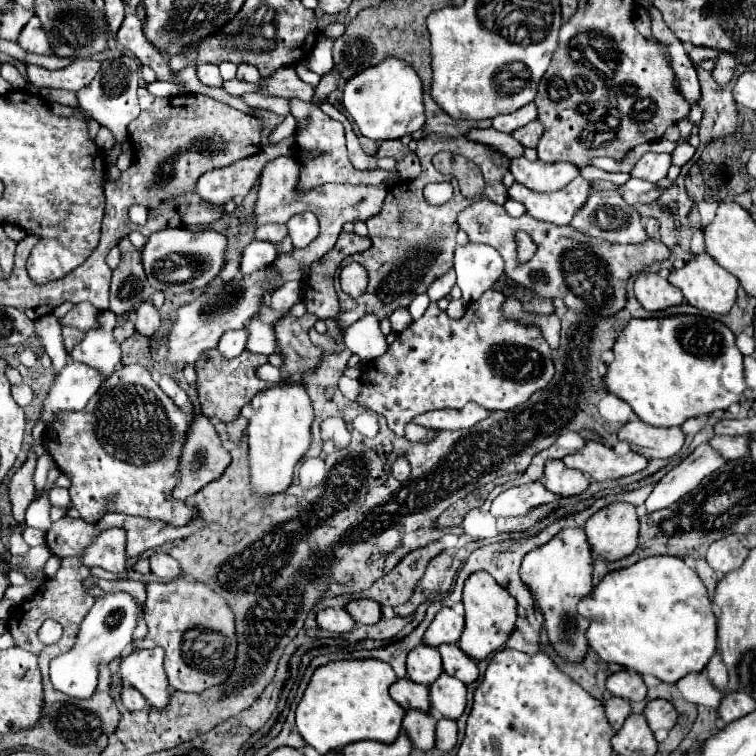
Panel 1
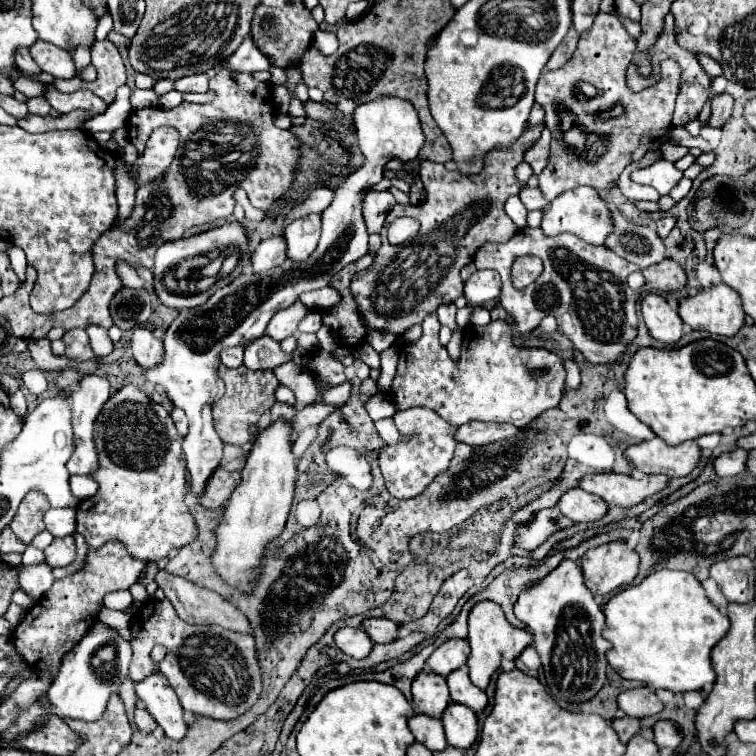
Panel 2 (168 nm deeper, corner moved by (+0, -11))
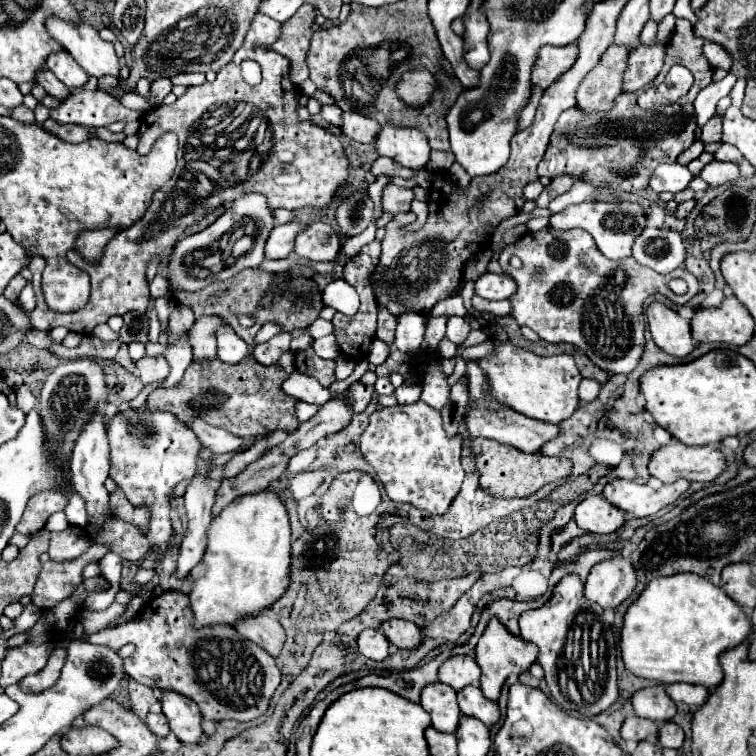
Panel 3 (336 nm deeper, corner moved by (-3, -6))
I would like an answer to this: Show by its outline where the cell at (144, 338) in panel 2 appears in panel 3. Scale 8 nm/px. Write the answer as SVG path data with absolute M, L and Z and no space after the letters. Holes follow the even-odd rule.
M144 356L136 362L136 368L138 368L138 378L142 380L144 386L150 386L150 384L160 384L166 380L170 368L168 368L168 362L164 360L164 356L158 356L158 358L150 358L150 356Z

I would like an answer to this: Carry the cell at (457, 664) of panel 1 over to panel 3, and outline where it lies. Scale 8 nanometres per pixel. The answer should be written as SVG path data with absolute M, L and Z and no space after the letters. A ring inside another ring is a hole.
M466 686L458 692L458 704L462 710L462 716L472 716L484 722L488 728L494 726L500 720L500 708L496 702L490 702L484 698L482 690L476 686Z

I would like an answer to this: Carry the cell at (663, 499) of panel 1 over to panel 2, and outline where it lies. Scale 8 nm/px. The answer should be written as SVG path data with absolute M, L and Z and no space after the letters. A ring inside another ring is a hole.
M735 449L735 451L723 453L715 459L713 471L717 473L717 477L733 477L745 469L745 461L747 461L747 451Z

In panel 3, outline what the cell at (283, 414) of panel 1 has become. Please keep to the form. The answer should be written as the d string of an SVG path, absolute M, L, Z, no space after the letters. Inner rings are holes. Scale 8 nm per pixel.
M272 490L250 494L236 498L230 502L210 524L206 534L206 554L204 576L192 578L192 590L188 594L190 608L194 614L196 628L212 626L212 624L228 624L234 626L242 618L258 616L264 608L284 596L290 582L290 522L288 512L278 494Z

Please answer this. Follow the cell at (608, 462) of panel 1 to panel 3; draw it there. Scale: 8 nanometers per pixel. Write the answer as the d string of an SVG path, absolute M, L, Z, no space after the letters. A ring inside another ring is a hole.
M614 480L604 488L604 498L624 510L630 518L648 518L674 504L690 488L688 480L676 480L654 490L650 484Z

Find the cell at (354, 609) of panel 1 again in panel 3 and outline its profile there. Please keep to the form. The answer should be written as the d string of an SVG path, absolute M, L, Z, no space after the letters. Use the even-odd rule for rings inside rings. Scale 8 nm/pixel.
M392 618L392 620L388 620L388 622L382 624L382 632L400 650L414 650L424 640L422 628L416 626L414 622L408 622L408 620L396 620L396 618Z

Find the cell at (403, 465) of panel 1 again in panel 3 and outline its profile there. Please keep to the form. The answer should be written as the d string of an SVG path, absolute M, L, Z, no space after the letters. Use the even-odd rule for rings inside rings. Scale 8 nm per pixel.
M422 400L408 406L398 404L376 410L360 438L358 450L376 470L390 500L426 510L430 516L442 516L448 512L448 506L452 498L458 496L466 476L460 464L462 436L448 438L442 428L440 412Z

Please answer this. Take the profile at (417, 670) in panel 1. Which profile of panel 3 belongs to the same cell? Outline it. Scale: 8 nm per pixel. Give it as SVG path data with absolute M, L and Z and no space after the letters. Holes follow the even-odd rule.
M442 682L430 684L422 690L422 708L430 714L432 726L438 732L456 732L460 724L460 708L456 702L456 692L448 690Z

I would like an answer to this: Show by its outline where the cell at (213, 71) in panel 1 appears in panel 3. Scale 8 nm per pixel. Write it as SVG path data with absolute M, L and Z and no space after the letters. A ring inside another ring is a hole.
M176 74L172 78L172 84L182 84L182 86L200 86L206 82L204 74Z

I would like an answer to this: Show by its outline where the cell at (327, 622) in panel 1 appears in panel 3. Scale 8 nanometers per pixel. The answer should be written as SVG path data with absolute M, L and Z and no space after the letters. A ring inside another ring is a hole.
M368 628L358 636L358 652L362 656L370 658L370 660L382 662L382 660L386 660L390 656L392 646L390 646L390 642L388 642L388 638L384 636L382 630Z

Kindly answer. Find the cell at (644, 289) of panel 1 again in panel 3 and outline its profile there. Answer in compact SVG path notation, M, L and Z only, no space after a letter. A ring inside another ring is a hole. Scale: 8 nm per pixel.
M654 302L650 304L646 316L652 340L660 350L676 358L686 358L694 350L696 344L690 334L690 324L674 310L666 308L660 302Z

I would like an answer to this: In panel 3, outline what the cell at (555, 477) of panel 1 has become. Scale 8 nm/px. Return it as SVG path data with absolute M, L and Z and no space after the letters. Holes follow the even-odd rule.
M586 496L574 514L576 524L586 532L612 534L626 522L626 512L612 506L604 496Z

